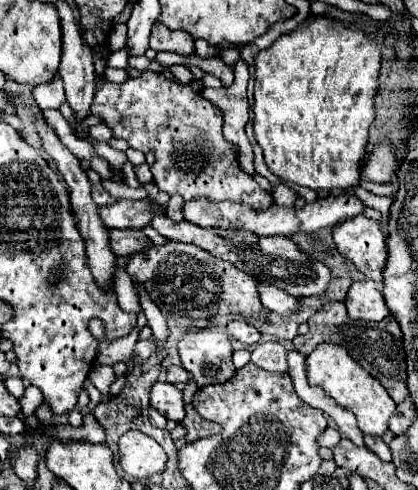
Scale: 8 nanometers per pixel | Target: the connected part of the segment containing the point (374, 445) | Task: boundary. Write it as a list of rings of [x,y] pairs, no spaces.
[[[364,436],[364,444],[366,444],[366,448],[370,448],[376,456],[380,456],[382,460],[386,460],[386,462],[390,462],[390,458],[392,458],[392,454],[390,454],[390,448],[382,442],[382,438],[380,436]]]

